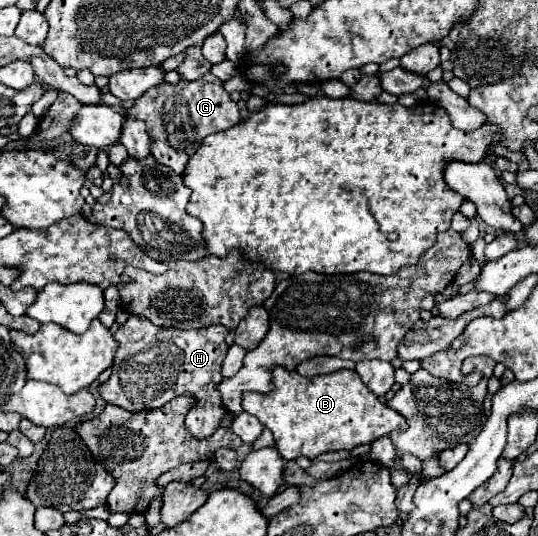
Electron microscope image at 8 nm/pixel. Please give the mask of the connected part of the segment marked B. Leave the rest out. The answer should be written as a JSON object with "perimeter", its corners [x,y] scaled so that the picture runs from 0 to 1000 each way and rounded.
{"perimeter":[[[519,687],[507,698],[507,716],[511,724],[500,735],[452,735],[452,765],[507,806],[511,836],[530,858],[556,851],[582,858],[600,843],[656,840],[734,802],[757,802],[757,784],[719,754],[708,754],[660,690],[567,705]]]}

